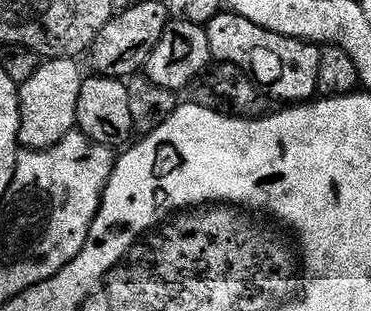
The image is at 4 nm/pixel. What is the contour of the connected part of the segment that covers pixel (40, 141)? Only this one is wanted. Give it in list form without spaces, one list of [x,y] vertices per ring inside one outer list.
[[[49,58],[41,61],[30,80],[19,83],[19,145],[24,150],[45,150],[77,129],[78,92],[82,81],[80,64],[71,58]]]

